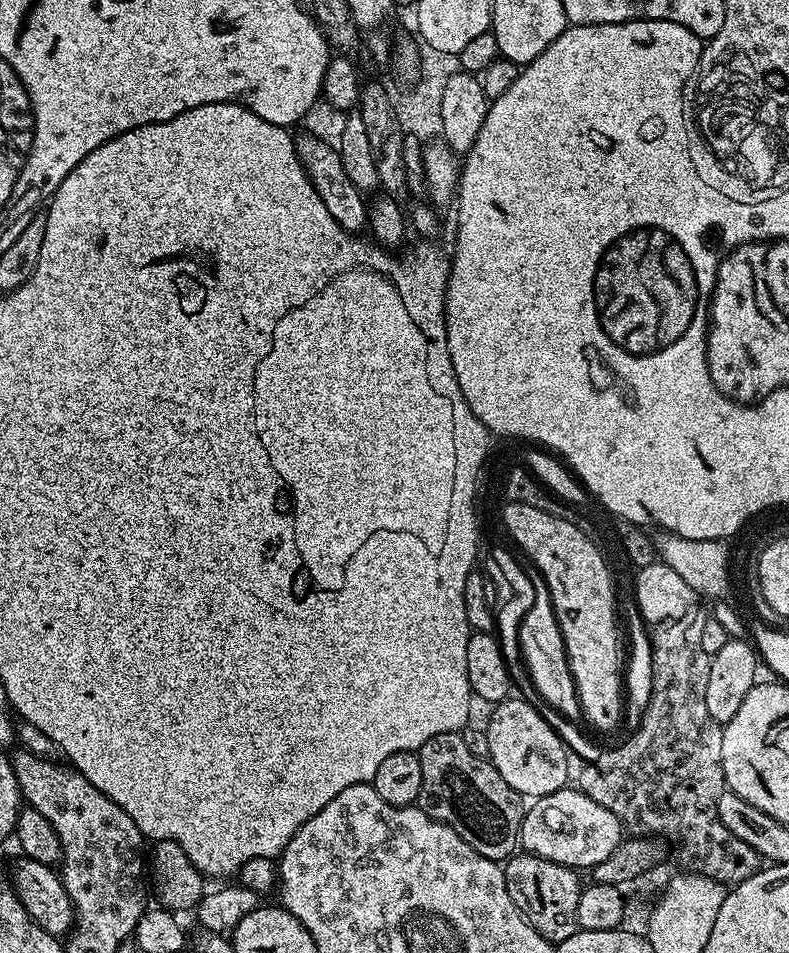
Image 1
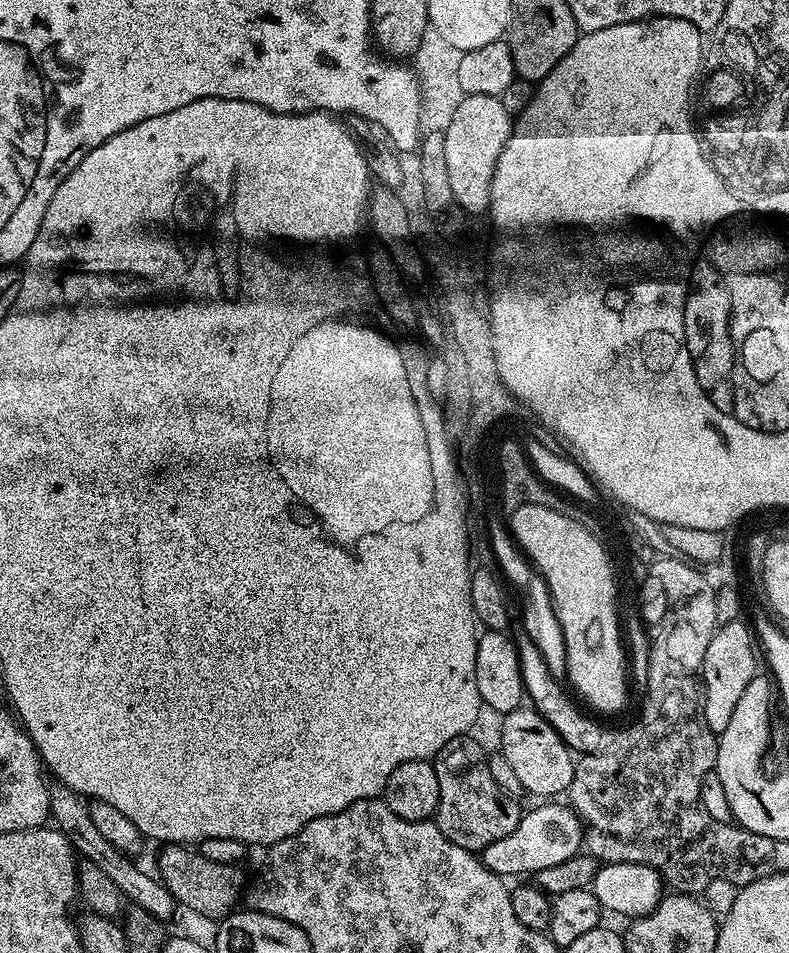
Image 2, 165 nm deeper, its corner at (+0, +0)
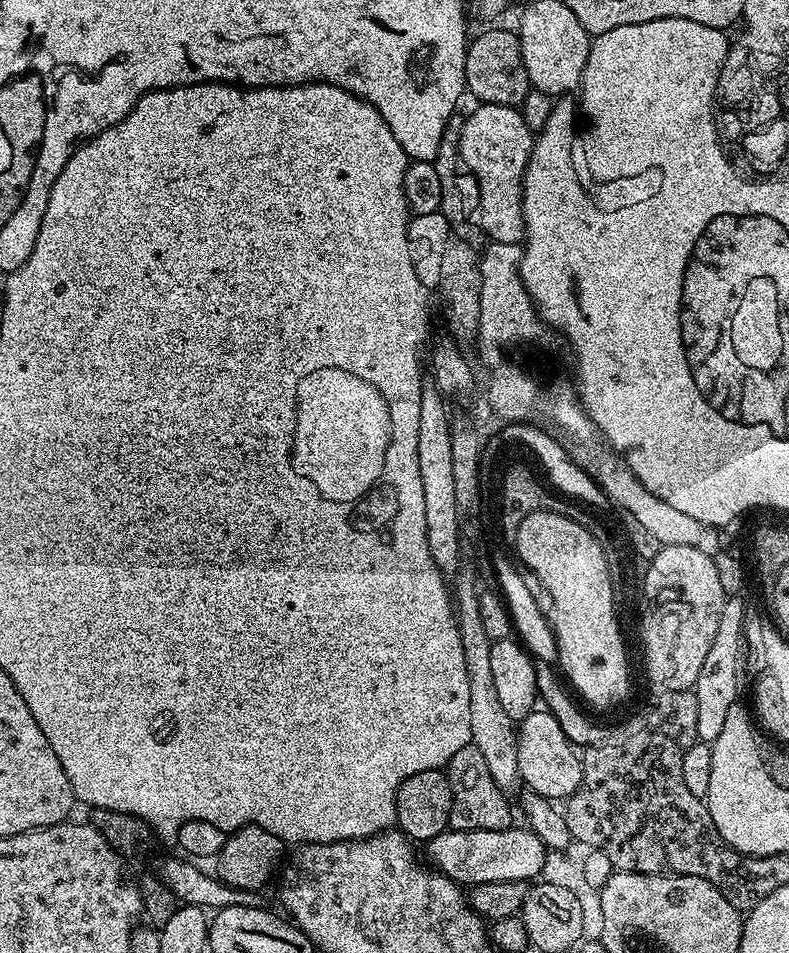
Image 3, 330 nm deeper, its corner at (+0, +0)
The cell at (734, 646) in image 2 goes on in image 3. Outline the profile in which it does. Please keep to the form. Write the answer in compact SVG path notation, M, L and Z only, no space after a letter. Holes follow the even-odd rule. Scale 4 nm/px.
M731 597L725 599L722 606L722 618L718 618L718 630L714 630L714 642L710 642L710 654L702 662L702 674L694 689L698 702L698 730L696 738L699 743L713 744L722 734L722 725L730 706L741 699L740 687L744 684L744 675L748 672L748 646L750 639L746 631L746 616Z

